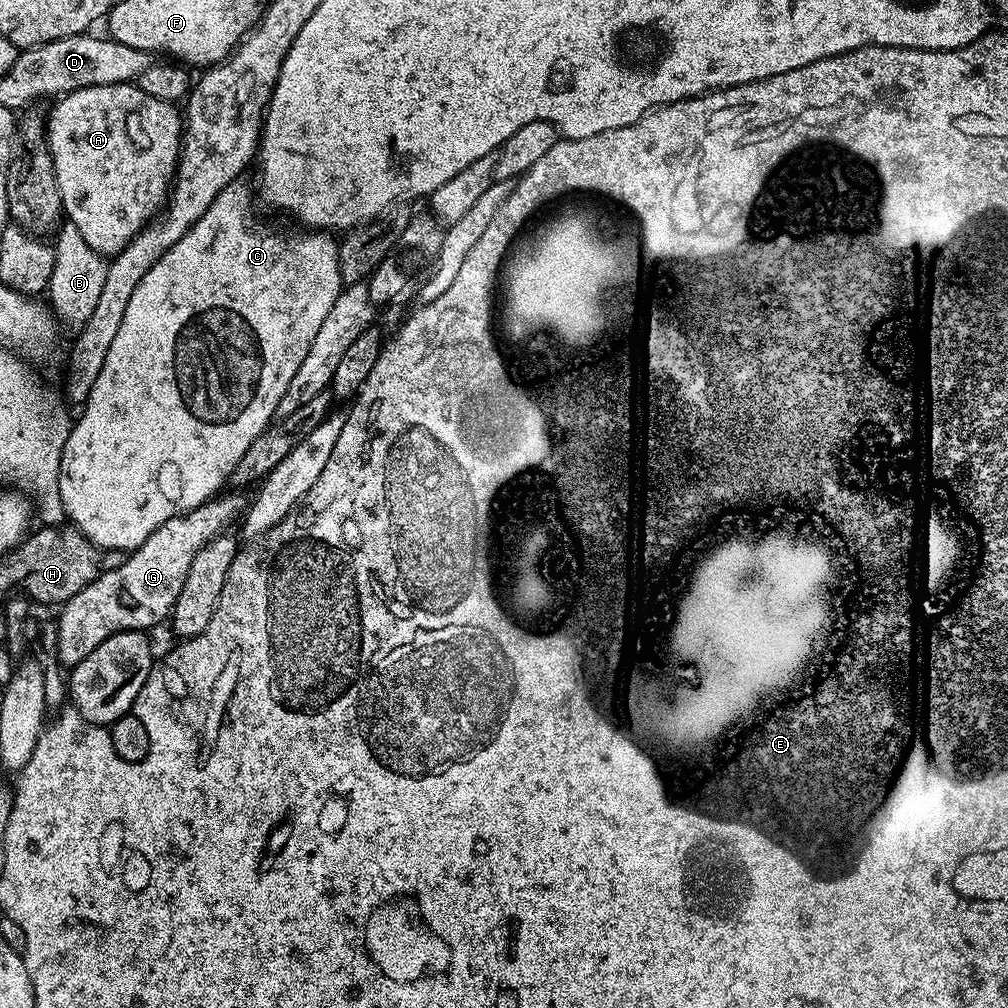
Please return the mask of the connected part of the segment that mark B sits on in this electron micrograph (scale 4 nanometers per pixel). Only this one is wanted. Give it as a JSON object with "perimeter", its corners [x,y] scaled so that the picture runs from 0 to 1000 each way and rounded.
{"perimeter":[[[64,219],[57,227],[53,246],[55,248],[54,269],[47,284],[48,296],[55,313],[63,320],[67,319],[72,325],[83,322],[93,312],[94,303],[101,293],[107,267],[104,255],[99,254],[93,246],[85,241],[72,221]]]}

